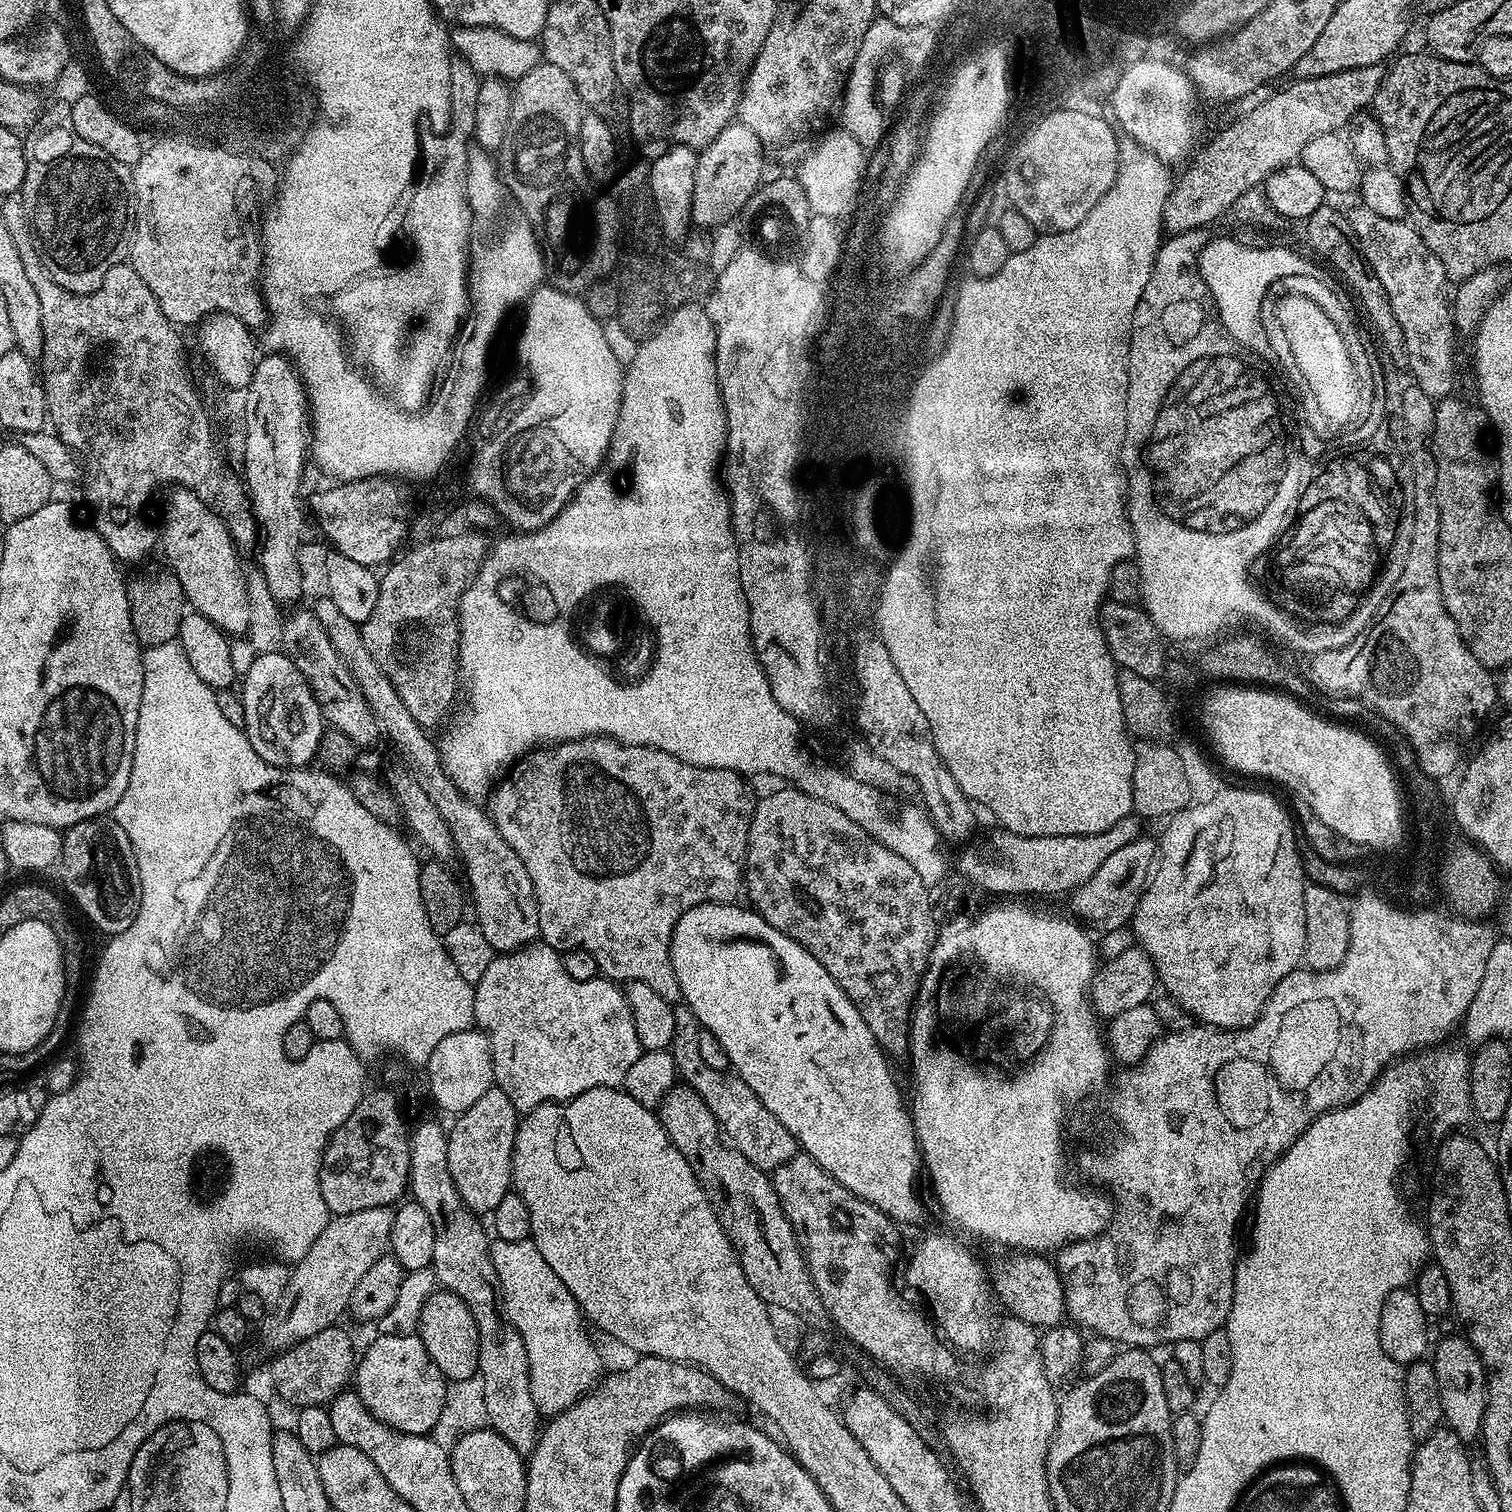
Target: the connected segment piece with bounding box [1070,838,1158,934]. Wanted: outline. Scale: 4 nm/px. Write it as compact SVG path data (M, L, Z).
M1137 838L1131 840L1126 846L1114 850L1102 866L1098 866L1094 878L1090 878L1075 892L1071 893L1071 915L1076 920L1083 922L1089 929L1097 928L1100 934L1118 930L1127 925L1136 913L1140 896L1148 887L1150 873L1154 868L1154 861L1158 856L1158 844L1155 839L1144 840Z

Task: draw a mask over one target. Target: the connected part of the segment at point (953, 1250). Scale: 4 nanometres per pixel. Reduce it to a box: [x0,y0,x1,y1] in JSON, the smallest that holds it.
[908,1232,993,1353]

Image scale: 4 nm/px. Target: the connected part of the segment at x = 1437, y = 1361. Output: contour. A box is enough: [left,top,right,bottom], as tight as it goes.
[1430,1335,1488,1442]

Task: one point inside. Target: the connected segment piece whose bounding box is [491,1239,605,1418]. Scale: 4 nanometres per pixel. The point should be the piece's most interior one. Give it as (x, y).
(564, 1364)

